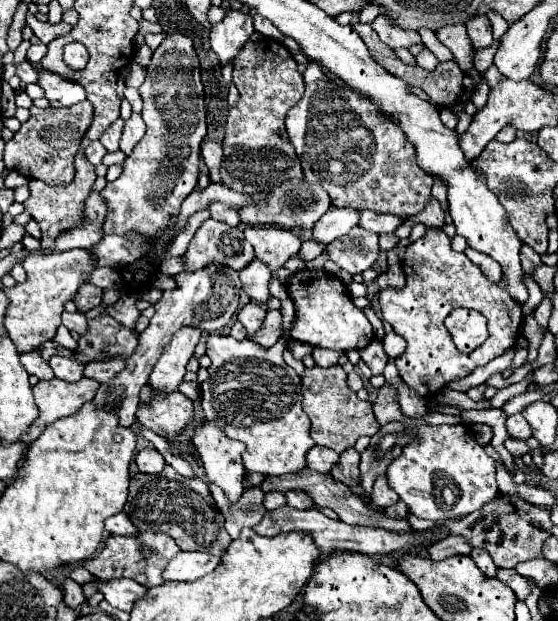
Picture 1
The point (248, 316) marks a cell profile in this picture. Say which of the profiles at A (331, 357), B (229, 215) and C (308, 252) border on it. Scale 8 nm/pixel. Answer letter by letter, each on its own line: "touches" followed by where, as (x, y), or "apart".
A: apart
B: apart
C: apart

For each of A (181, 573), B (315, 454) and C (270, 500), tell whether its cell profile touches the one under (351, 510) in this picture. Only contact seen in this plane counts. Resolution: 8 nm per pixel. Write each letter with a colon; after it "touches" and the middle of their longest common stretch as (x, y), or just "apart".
A: apart
B: touches (317, 470)
C: touches (276, 490)

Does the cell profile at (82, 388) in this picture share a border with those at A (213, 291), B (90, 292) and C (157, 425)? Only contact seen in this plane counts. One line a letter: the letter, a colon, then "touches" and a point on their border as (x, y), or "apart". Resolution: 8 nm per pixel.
A: touches (96, 392)
B: apart
C: apart

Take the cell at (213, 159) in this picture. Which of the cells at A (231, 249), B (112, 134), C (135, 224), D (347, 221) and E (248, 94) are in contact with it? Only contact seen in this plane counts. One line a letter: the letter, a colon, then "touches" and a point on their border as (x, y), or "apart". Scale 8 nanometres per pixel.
A: apart
B: apart
C: touches (200, 154)
D: apart
E: touches (221, 161)

